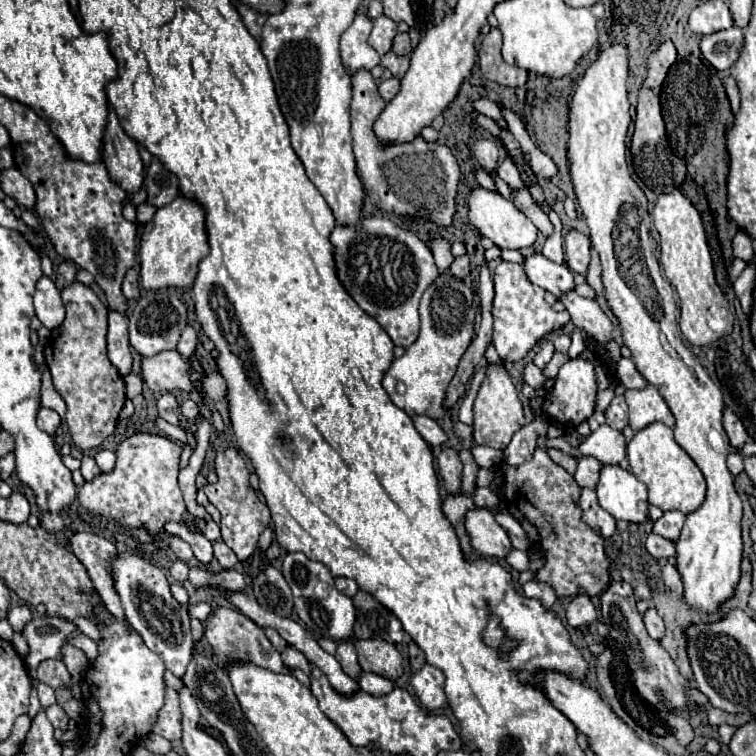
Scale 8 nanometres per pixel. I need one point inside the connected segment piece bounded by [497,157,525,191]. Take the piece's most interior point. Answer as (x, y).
(508, 172)

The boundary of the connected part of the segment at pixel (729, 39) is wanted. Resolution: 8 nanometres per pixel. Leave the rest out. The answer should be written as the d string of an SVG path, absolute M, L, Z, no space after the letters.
M739 27L717 31L701 39L703 57L719 71L729 69L739 59L741 47L743 47L743 31Z

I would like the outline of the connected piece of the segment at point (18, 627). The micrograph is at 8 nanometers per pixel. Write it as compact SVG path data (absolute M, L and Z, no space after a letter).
M19 605L19 607L13 607L13 609L9 609L9 615L7 615L7 621L11 623L11 627L13 627L13 631L17 633L21 633L23 631L23 627L31 621L31 617L33 617L33 613L31 613L31 609L27 607L27 605Z

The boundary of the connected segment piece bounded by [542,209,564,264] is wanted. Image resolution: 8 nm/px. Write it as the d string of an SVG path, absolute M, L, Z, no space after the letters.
M552 209L549 211L549 219L554 225L554 233L546 239L542 254L549 260L561 264L564 263L562 224L558 214Z

